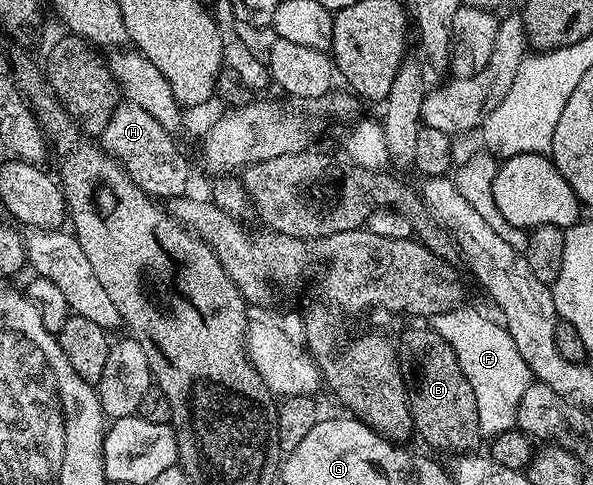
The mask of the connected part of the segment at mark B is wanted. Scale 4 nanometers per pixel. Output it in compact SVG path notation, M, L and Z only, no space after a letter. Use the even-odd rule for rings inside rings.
M434 327L407 328L397 340L399 369L407 387L407 401L411 407L414 431L431 448L444 448L454 454L467 454L481 440L477 418L477 398L457 354L449 342Z

